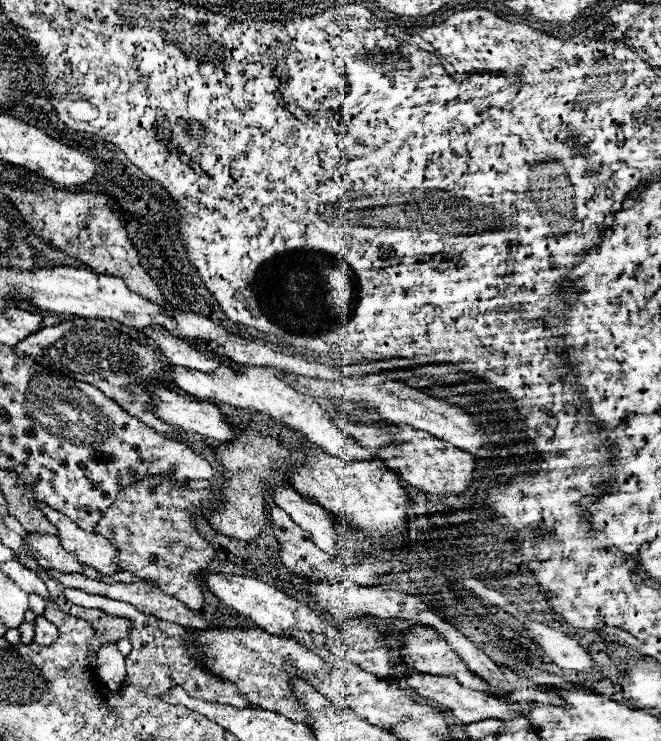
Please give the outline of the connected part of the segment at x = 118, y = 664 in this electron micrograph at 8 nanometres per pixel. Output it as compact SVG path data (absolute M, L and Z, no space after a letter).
M105 642L97 654L97 676L109 690L119 690L125 682L125 656L119 652L117 642Z

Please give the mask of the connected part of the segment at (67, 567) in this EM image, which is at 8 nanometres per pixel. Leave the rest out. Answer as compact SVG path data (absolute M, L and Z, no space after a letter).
M29 534L31 540L29 548L35 550L35 560L45 570L57 570L67 574L83 574L85 564L77 560L77 556L71 556L59 542L57 536L43 536L43 534Z

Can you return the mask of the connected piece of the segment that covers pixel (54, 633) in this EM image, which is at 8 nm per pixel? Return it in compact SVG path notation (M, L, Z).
M37 616L35 626L37 626L37 630L35 630L33 642L41 644L41 646L51 646L59 638L59 630L45 616Z

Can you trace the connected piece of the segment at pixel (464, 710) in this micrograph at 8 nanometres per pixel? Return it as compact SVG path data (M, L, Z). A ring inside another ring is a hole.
M411 674L409 676L409 686L417 690L417 694L425 700L431 700L433 704L445 708L445 710L453 710L459 718L461 724L471 724L471 722L477 722L477 720L485 720L485 718L499 718L499 720L505 720L505 722L513 722L513 720L519 720L519 718L531 718L531 710L533 710L533 704L535 702L527 702L527 704L521 704L521 702L503 702L495 696L489 696L487 692L477 692L477 690L469 690L469 688L463 688L455 676L431 676L431 674Z

